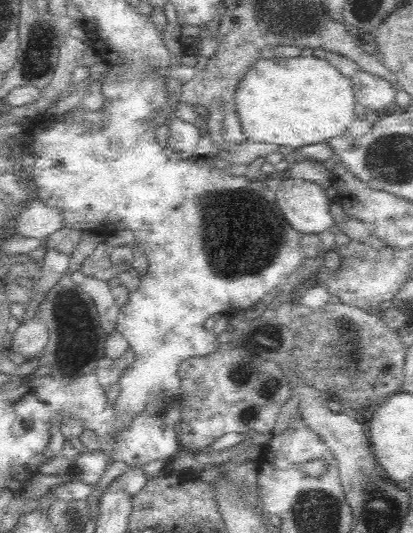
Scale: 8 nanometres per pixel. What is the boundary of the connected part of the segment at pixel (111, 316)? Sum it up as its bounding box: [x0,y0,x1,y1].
[71,270,120,333]

